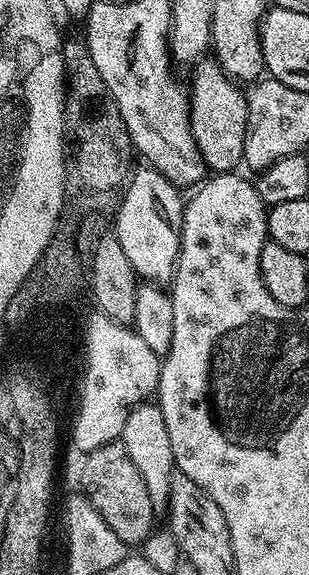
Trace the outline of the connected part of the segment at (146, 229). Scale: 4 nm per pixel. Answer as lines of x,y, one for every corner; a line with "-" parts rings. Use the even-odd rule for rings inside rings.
150,167
142,168
130,174
122,190
113,232
121,243
121,251
125,251
125,259
129,259
140,278
151,283
167,283
175,276
175,262
179,260
179,229
183,226
185,201
182,196
179,198
180,190
165,175

